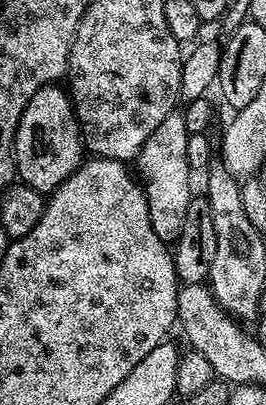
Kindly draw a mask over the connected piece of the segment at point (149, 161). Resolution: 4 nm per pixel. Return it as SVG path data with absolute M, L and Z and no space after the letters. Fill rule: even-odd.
M174 111L166 115L166 119L158 123L158 127L154 127L154 135L150 135L146 143L142 143L140 153L134 159L134 169L136 165L135 172L138 174L140 184L144 187L154 235L158 235L158 239L162 239L165 243L174 243L179 239L182 223L186 219L186 211L194 196L191 181L193 178L186 163L188 135L183 112Z

